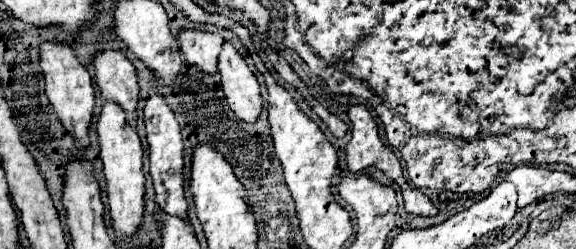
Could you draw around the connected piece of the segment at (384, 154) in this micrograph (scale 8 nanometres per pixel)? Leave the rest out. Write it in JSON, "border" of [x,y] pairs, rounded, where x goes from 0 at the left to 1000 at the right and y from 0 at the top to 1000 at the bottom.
{"border":[[[611,426],[604,442],[611,490],[611,562],[601,586],[601,667],[608,691],[625,691],[632,675],[656,675],[677,723],[698,715],[698,675],[691,627],[660,562],[656,514],[635,426]]]}

